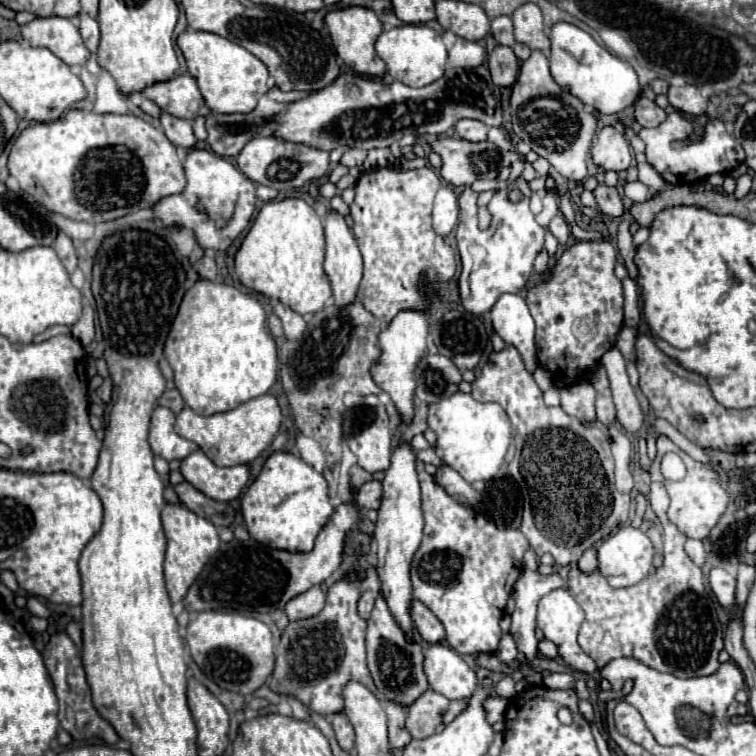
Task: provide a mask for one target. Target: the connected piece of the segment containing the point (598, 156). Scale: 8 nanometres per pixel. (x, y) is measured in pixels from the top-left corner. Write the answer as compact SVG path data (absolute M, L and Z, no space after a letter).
M604 126L596 134L596 142L592 144L592 148L594 148L594 150L590 150L592 162L602 170L620 172L630 166L630 160L632 160L630 146L628 146L624 134L612 126Z

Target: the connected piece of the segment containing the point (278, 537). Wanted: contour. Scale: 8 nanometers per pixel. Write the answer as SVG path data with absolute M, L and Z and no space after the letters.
M274 452L266 460L254 484L242 496L242 516L250 536L270 548L310 552L318 532L334 514L334 506L330 504L332 501L328 500L328 483L324 480L324 470L319 473L290 452Z

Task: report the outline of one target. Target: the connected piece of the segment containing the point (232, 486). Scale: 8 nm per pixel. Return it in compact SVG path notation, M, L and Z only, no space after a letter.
M196 450L182 460L180 472L194 488L220 502L238 498L250 478L250 468L246 464L220 468L202 450Z

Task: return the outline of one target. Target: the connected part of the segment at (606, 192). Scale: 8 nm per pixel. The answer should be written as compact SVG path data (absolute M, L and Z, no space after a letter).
M600 184L594 190L594 198L598 202L598 208L604 214L608 214L608 216L622 216L624 214L624 204L622 204L622 198L620 198L620 194L618 194L616 188Z

